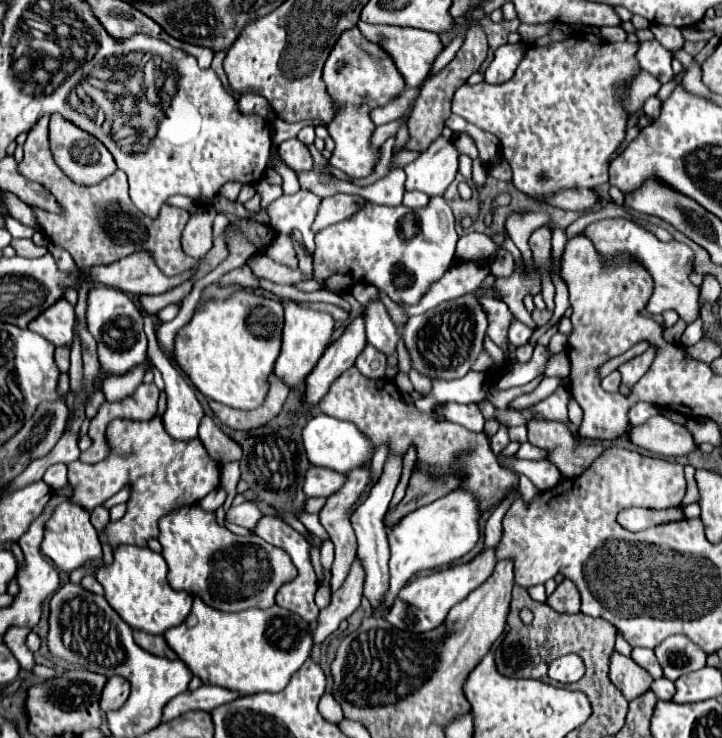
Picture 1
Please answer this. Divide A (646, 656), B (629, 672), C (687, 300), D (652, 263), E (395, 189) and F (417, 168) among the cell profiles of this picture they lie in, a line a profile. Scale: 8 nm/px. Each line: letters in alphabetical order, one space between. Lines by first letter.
A
B
C D
E
F

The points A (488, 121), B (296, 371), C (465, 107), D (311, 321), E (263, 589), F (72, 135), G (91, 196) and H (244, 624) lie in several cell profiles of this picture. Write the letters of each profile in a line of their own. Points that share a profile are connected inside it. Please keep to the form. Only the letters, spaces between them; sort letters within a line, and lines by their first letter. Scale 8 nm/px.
A C
B D
E
F
G
H

